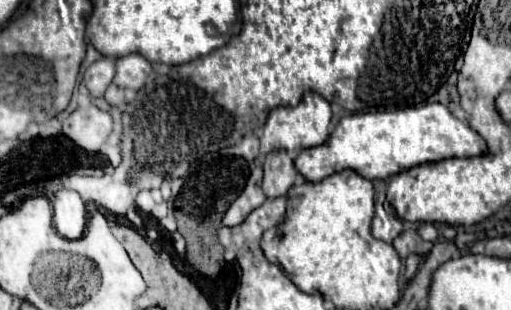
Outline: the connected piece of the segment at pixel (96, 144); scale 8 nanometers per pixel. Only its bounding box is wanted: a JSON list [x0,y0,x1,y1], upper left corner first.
[63,105,113,153]

